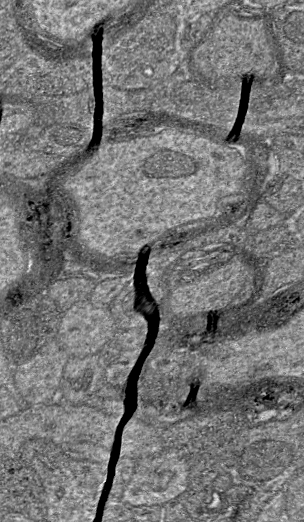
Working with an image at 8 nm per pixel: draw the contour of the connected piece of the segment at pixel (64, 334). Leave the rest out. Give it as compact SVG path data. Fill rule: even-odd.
M78 301L62 314L56 339L70 357L98 354L115 337L116 323L109 305Z

